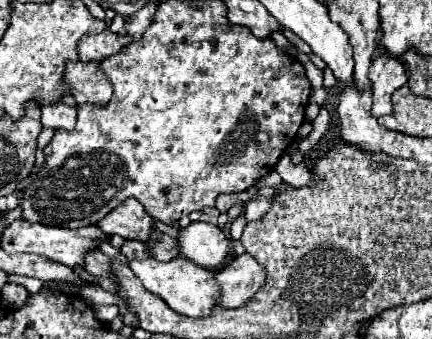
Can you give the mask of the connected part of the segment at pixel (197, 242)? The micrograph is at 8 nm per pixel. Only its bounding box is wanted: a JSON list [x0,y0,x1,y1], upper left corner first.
[177,221,229,269]

